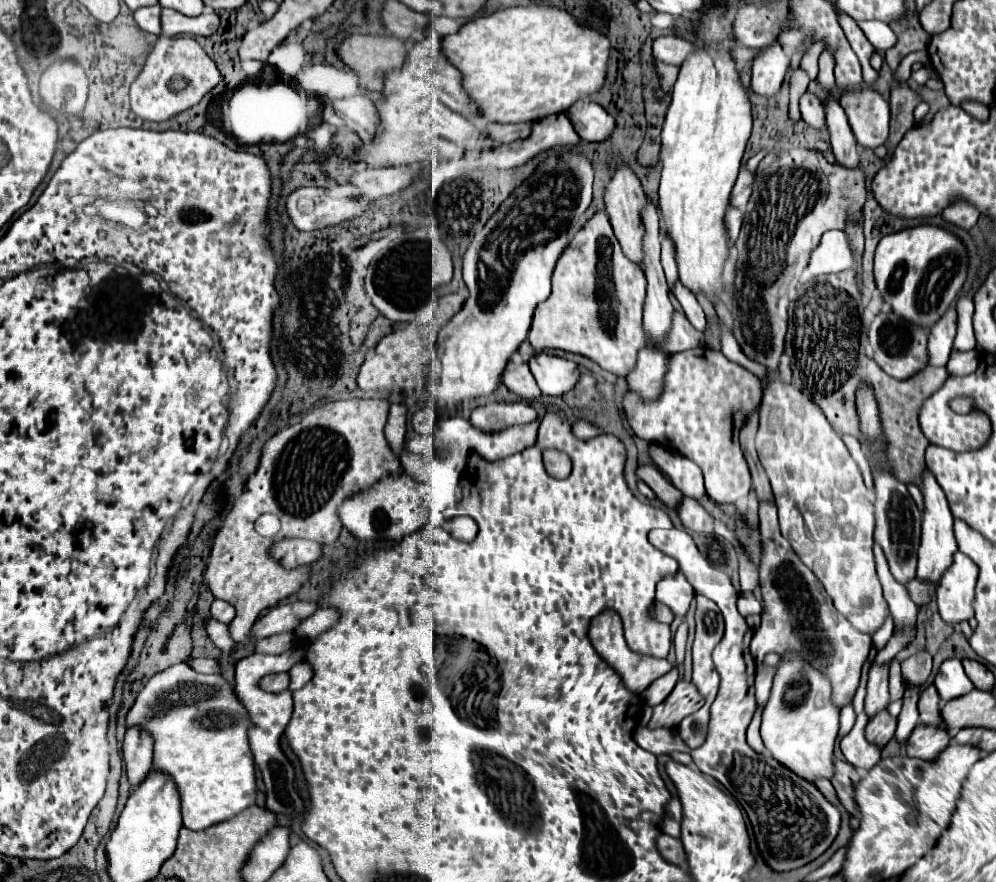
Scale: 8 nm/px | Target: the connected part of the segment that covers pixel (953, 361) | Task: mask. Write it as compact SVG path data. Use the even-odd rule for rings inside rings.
M952 351L950 361L946 363L946 369L950 375L968 375L968 373L976 371L976 367L978 367L976 351L970 351L970 353Z

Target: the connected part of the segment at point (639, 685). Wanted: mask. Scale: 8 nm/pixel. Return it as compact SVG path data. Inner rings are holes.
M604 611L600 613L596 619L592 619L590 625L590 639L592 645L596 647L596 651L600 653L600 657L604 661L608 661L624 679L626 687L634 693L642 693L654 679L658 679L660 675L668 673L674 665L668 663L666 659L658 659L658 657L650 657L650 655L642 655L642 653L634 653L626 644L623 635L623 625L620 617L614 611Z

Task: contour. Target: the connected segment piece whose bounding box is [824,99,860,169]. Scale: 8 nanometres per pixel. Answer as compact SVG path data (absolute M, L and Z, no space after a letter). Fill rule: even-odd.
M828 99L824 109L826 109L828 133L830 133L836 163L842 165L842 167L848 167L848 169L858 167L860 157L858 157L858 151L856 151L856 139L854 139L852 127L848 123L844 109L834 99Z

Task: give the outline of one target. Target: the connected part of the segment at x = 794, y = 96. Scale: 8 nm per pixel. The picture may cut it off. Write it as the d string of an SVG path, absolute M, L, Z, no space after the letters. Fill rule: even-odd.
M799 67L792 75L790 83L790 102L789 102L789 118L793 122L801 119L799 110L799 98L806 91L810 82L807 74Z

